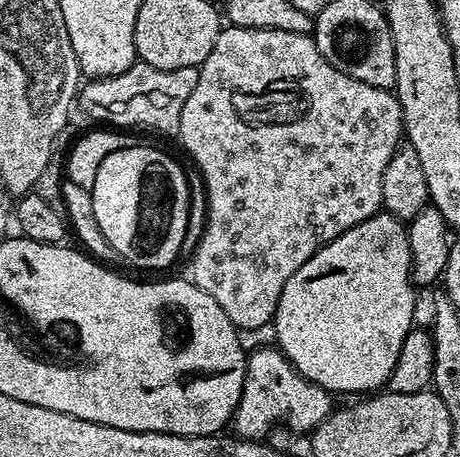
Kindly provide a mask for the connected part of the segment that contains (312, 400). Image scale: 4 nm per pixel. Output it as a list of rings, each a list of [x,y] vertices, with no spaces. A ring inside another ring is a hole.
[[[276,347],[270,349],[257,349],[248,354],[245,362],[245,382],[241,392],[241,402],[237,404],[237,410],[233,413],[231,429],[241,439],[261,439],[264,433],[272,427],[276,421],[286,421],[297,433],[312,434],[323,419],[327,419],[335,408],[334,398],[323,387],[308,381],[305,376],[296,369],[293,364],[282,355]]]

